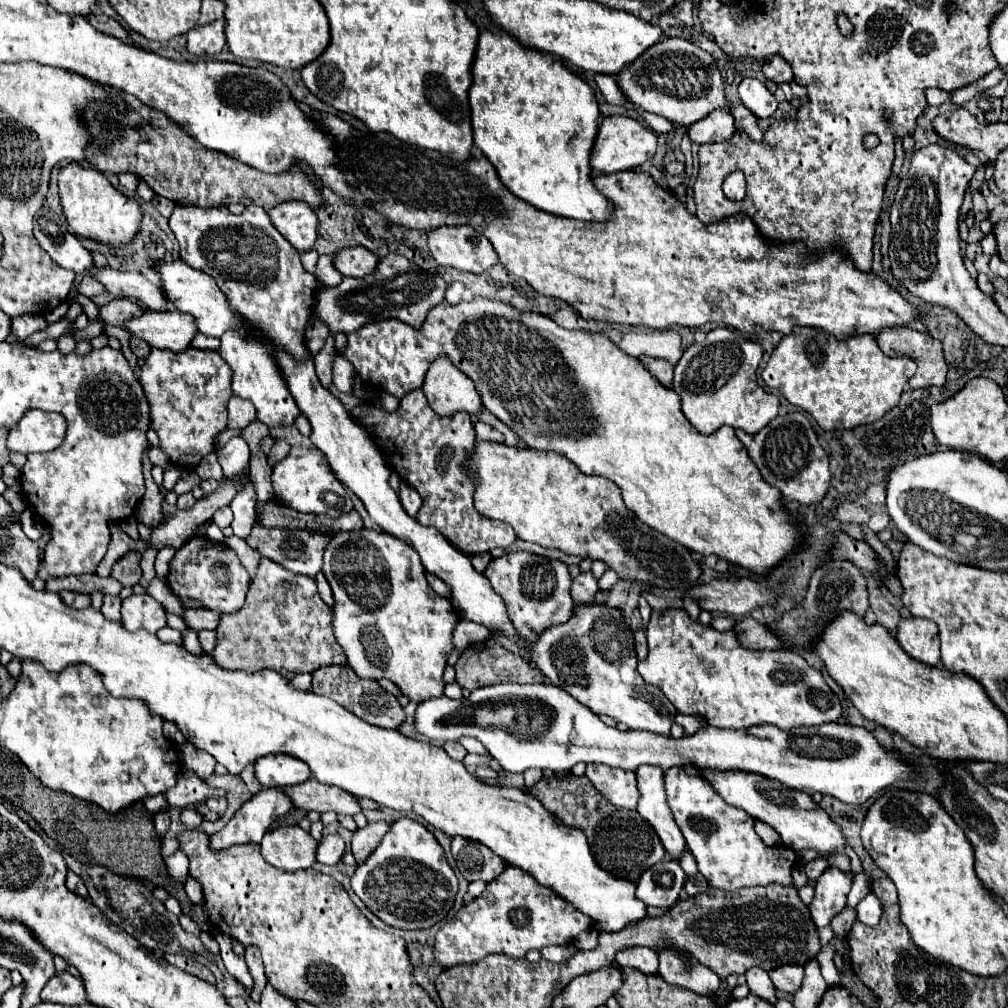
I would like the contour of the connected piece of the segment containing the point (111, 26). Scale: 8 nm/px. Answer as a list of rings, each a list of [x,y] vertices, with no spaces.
[[[94,13],[94,15],[90,15],[88,19],[90,19],[90,23],[92,23],[98,31],[108,33],[108,35],[114,35],[114,37],[126,41],[126,43],[132,43],[132,37],[128,35],[128,31],[126,31],[116,19],[112,19],[112,17],[104,15],[104,13]]]

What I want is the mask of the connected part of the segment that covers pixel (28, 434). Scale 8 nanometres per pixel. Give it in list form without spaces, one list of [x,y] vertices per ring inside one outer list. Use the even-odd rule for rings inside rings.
[[[26,411],[24,417],[8,429],[6,447],[18,453],[48,453],[56,449],[66,433],[66,421],[60,413]]]

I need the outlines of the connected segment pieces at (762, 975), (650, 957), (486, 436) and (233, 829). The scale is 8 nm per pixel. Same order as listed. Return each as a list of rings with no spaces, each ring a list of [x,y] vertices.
[[[760,967],[748,969],[746,983],[754,995],[758,995],[770,1003],[776,1001],[776,989],[774,989],[774,985],[772,985],[772,981],[764,969],[760,969]]]
[[[632,947],[624,949],[616,955],[616,965],[618,967],[634,967],[640,969],[642,973],[656,973],[658,971],[658,957],[650,947]]]
[[[482,421],[474,423],[474,429],[476,429],[476,437],[478,437],[478,439],[484,439],[484,441],[496,441],[496,443],[502,443],[502,441],[504,441],[504,437],[500,435],[500,431],[496,431],[494,427],[490,427],[490,425],[482,423]]]
[[[262,789],[252,795],[228,821],[228,825],[210,837],[212,849],[224,849],[236,843],[260,843],[268,827],[292,809],[280,789]]]

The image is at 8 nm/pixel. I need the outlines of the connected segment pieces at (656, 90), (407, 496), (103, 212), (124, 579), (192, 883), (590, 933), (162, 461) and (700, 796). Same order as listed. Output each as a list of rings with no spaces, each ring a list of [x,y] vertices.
[[[666,37],[660,43],[652,45],[648,53],[642,53],[640,59],[636,59],[632,65],[628,65],[628,69],[620,73],[618,85],[634,105],[642,107],[648,113],[670,119],[674,125],[682,127],[688,127],[708,117],[714,109],[729,108],[734,116],[736,129],[744,129],[754,141],[760,141],[762,131],[756,127],[756,117],[744,105],[728,103],[720,71],[716,67],[708,67],[712,63],[712,57],[706,57],[710,55],[706,55],[706,51],[694,45],[692,41],[680,37]]]
[[[400,483],[398,497],[400,497],[406,513],[408,513],[410,517],[416,517],[418,509],[420,509],[420,505],[422,505],[422,499],[420,499],[420,495],[416,493],[416,489],[412,489],[408,483]]]
[[[70,163],[60,169],[58,185],[60,185],[60,201],[62,201],[66,221],[76,235],[112,247],[128,245],[134,241],[134,237],[140,231],[142,209],[136,199],[128,199],[120,191],[116,191],[100,171],[88,165]]]
[[[128,553],[128,557],[124,557],[124,561],[118,561],[112,567],[112,579],[122,583],[124,587],[136,585],[140,581],[140,577],[142,577],[140,555],[136,555],[136,553]]]
[[[190,875],[187,876],[184,883],[184,890],[191,902],[199,903],[203,900],[203,893],[200,883],[198,883],[195,879],[192,879]]]
[[[588,929],[582,933],[582,937],[578,937],[580,949],[594,949],[596,945],[598,945],[598,931],[596,929]]]
[[[150,449],[150,451],[148,451],[148,457],[150,457],[152,465],[158,465],[158,467],[162,467],[162,469],[170,469],[170,467],[172,467],[170,457],[168,457],[162,449]]]
[[[672,767],[664,773],[664,789],[668,807],[672,809],[676,825],[698,863],[698,871],[712,887],[736,891],[740,887],[768,885],[772,881],[792,885],[790,871],[796,865],[794,851],[784,845],[764,845],[762,839],[754,833],[754,819],[748,817],[748,813],[742,809],[728,805],[704,775]]]

